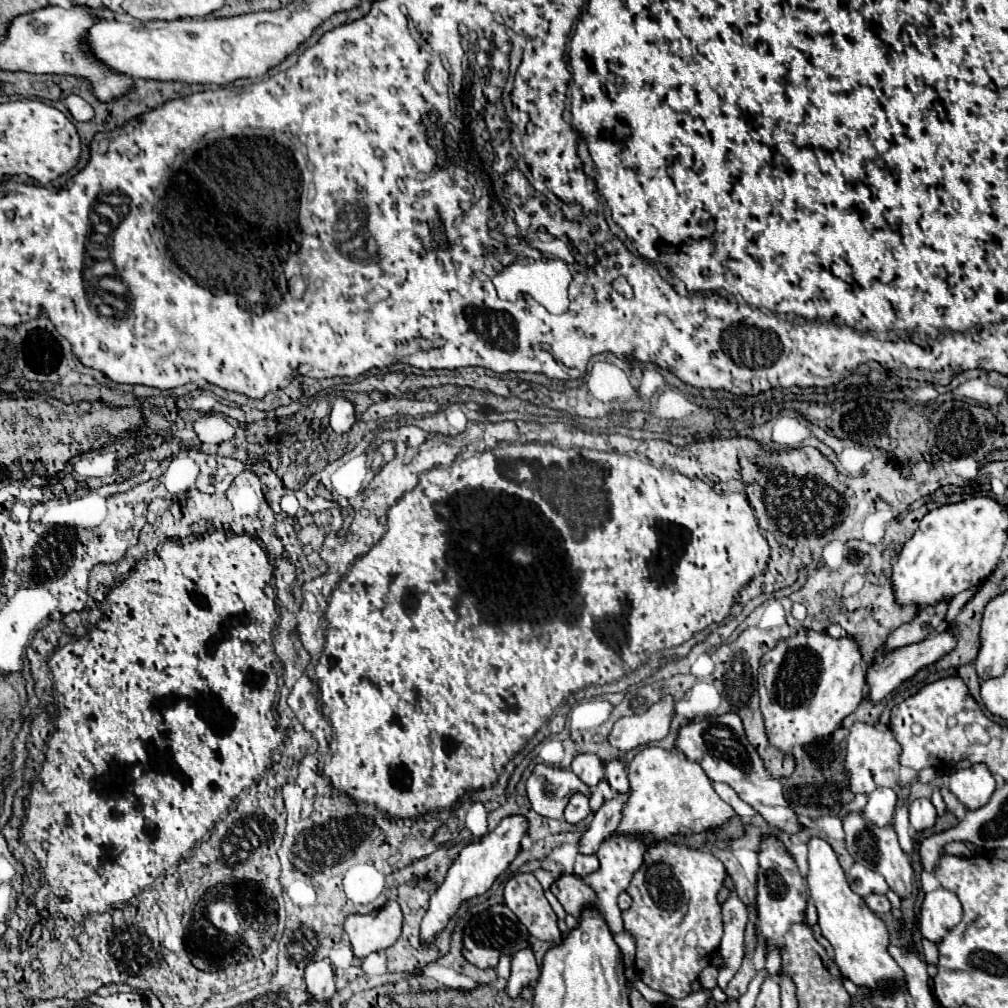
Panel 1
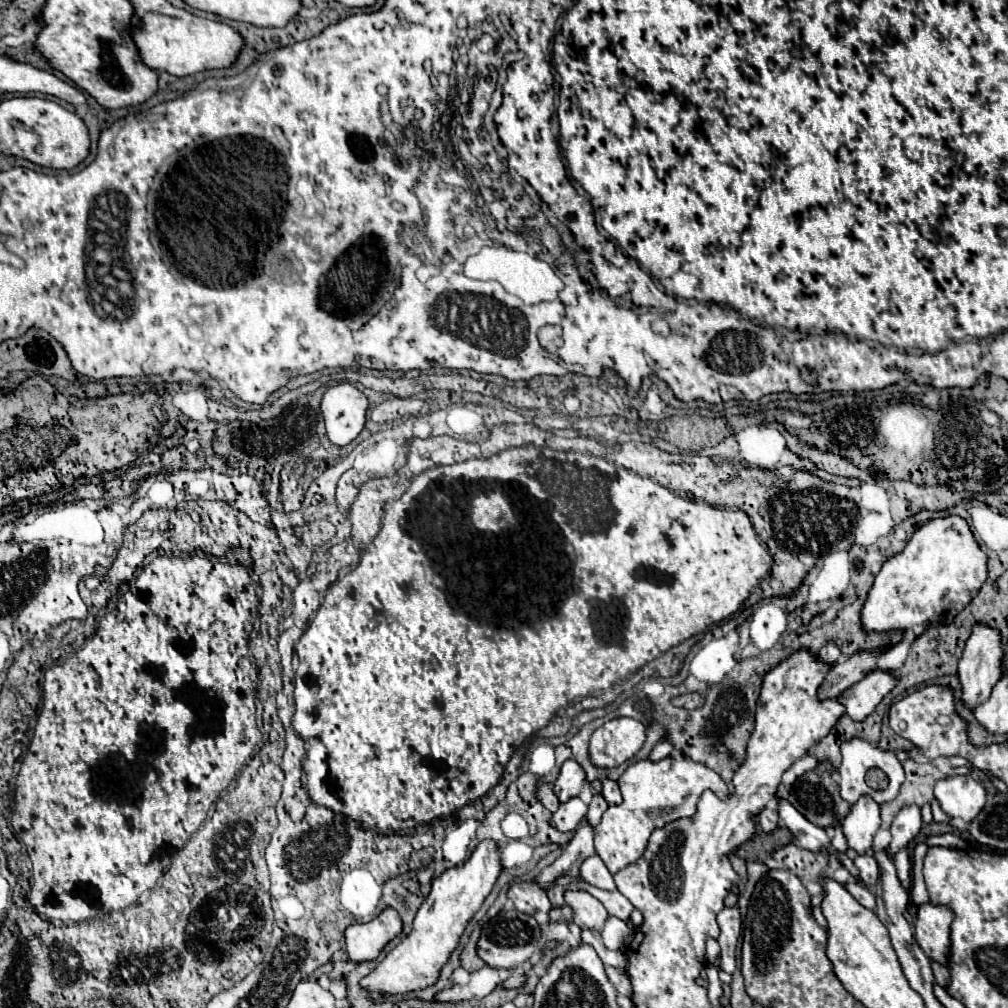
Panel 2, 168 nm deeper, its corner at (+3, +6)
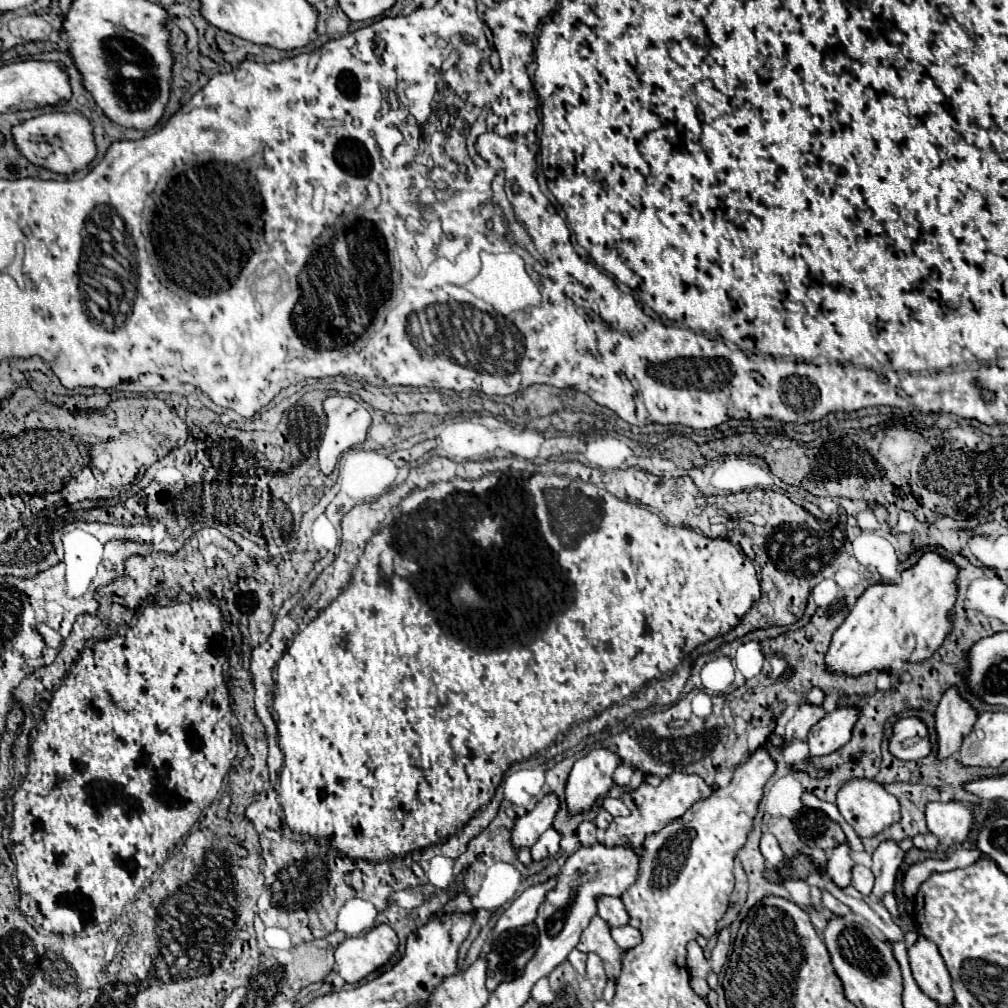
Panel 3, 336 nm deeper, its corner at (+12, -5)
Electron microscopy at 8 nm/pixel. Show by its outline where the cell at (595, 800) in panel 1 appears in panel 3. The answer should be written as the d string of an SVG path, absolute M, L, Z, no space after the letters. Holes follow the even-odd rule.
M582 821L578 827L578 839L582 845L596 845L598 843L598 827L594 825L594 821Z

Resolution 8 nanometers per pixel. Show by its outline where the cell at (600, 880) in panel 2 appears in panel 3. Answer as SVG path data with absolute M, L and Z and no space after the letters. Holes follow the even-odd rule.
M604 895L604 899L596 899L596 905L598 905L598 915L604 921L608 921L610 925L626 925L628 923L628 913L620 899Z

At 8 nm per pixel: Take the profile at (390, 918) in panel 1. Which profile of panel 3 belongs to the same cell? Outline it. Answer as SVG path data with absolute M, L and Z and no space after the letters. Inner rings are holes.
M372 927L368 933L348 937L336 947L336 971L346 983L358 983L374 969L382 967L396 949L398 937L392 927Z

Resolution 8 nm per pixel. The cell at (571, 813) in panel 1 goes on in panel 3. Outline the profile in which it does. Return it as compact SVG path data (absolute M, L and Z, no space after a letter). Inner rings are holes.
M550 827L546 833L540 835L540 839L532 845L532 859L534 861L540 861L544 857L552 857L552 855L558 855L560 851L560 841L562 841L562 835L560 831L556 831L554 827Z

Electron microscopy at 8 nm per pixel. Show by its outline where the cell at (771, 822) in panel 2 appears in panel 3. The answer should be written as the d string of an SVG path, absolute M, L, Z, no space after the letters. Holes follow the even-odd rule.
M766 831L766 833L762 835L762 839L760 839L760 851L762 851L762 855L764 855L764 859L768 861L770 867L780 869L780 867L786 865L784 853L782 853L782 849L780 849L776 837L774 837L770 831Z

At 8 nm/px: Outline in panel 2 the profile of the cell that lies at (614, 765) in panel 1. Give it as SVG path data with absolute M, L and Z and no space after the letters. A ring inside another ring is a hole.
M603 780L603 798L607 800L607 804L621 804L621 792L617 782L613 780Z

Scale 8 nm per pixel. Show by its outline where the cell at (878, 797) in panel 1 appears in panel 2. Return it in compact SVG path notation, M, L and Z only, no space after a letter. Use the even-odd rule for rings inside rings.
M863 796L855 806L851 806L851 812L843 820L843 834L847 838L847 846L855 850L857 856L863 856L873 844L873 836L881 824L879 810L879 804L873 804L869 796Z

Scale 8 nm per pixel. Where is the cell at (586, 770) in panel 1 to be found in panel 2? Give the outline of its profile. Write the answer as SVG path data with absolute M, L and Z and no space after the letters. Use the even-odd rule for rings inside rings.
M567 760L561 766L561 772L553 784L553 792L559 802L567 802L579 796L583 784L585 784L585 772L581 772L581 766L575 760Z

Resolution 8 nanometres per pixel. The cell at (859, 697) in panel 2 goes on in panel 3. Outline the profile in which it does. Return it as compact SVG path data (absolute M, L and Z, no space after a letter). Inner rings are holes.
M838 707L836 711L822 717L808 733L810 757L828 755L846 745L860 715L862 713L856 707Z

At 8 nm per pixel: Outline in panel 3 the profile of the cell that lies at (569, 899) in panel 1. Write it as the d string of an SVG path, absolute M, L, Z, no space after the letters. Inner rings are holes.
M598 915L592 917L592 923L584 929L576 949L582 953L598 953L602 957L608 979L616 979L620 975L620 961L624 951L614 943L608 923Z

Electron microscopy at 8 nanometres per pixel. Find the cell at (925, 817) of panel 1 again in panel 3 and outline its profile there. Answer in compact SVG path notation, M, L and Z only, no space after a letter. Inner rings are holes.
M886 839L884 843L880 843L876 847L876 851L872 853L872 873L876 877L872 893L876 897L882 899L884 893L894 889L896 871L900 867L902 859L904 859L904 851L900 849L900 845L894 839Z

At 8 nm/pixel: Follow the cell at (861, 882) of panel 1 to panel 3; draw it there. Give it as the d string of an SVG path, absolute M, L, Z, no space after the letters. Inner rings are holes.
M854 865L852 869L852 885L862 893L862 895L870 895L872 887L874 887L874 875L868 867L862 865Z

